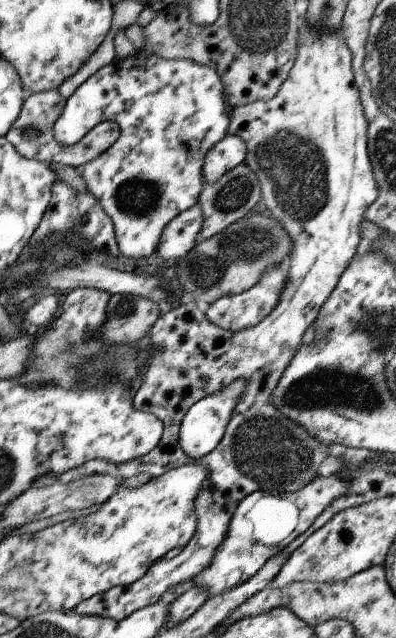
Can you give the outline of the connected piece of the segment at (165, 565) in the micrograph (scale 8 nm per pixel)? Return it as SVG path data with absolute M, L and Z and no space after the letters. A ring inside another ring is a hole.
M303 24L300 28L299 38L300 45L298 45L296 63L294 63L290 75L287 76L288 79L282 83L278 95L268 102L254 101L254 103L232 108L230 125L228 125L228 135L236 135L246 143L248 151L246 151L246 159L243 163L246 163L249 169L256 173L261 187L261 202L290 237L290 258L286 261L288 281L284 285L278 305L272 309L272 313L268 317L262 319L262 323L238 332L226 331L211 323L210 319L197 307L196 301L191 298L176 308L162 311L149 332L154 351L150 355L141 382L134 390L134 409L149 412L162 421L164 434L158 446L144 457L122 463L122 465L114 465L104 459L94 459L85 462L84 466L68 469L56 477L62 483L78 481L82 477L92 475L108 475L123 479L146 472L152 477L160 477L174 467L198 463L208 471L208 479L202 483L200 495L196 499L195 513L198 517L196 534L183 548L180 555L172 559L166 557L160 559L148 569L142 579L138 579L132 585L114 587L112 590L80 603L75 608L79 615L100 616L122 621L132 613L157 603L168 589L176 587L178 584L192 582L200 571L204 571L212 563L216 549L226 539L226 531L230 527L230 521L232 521L240 501L246 499L254 491L270 491L279 494L298 491L298 489L306 487L310 481L314 481L316 477L320 476L318 472L320 465L330 455L328 447L331 443L318 441L302 425L288 419L278 407L272 405L272 393L274 393L282 373L306 340L309 328L316 319L316 315L320 313L320 307L324 305L324 301L328 299L338 284L340 275L357 254L364 213L368 207L372 207L376 203L380 189L378 189L370 162L367 139L368 121L364 115L360 93L355 83L351 50L342 39L340 30L337 33L327 33L326 36L321 36L320 33L310 32ZM238 379L246 379L246 389L242 393L240 403L232 411L232 417L228 421L222 441L218 443L218 447L212 453L202 458L195 460L188 457L179 445L180 427L188 409L196 401L204 399L206 395L218 393L220 389L228 387L230 383L234 383Z

